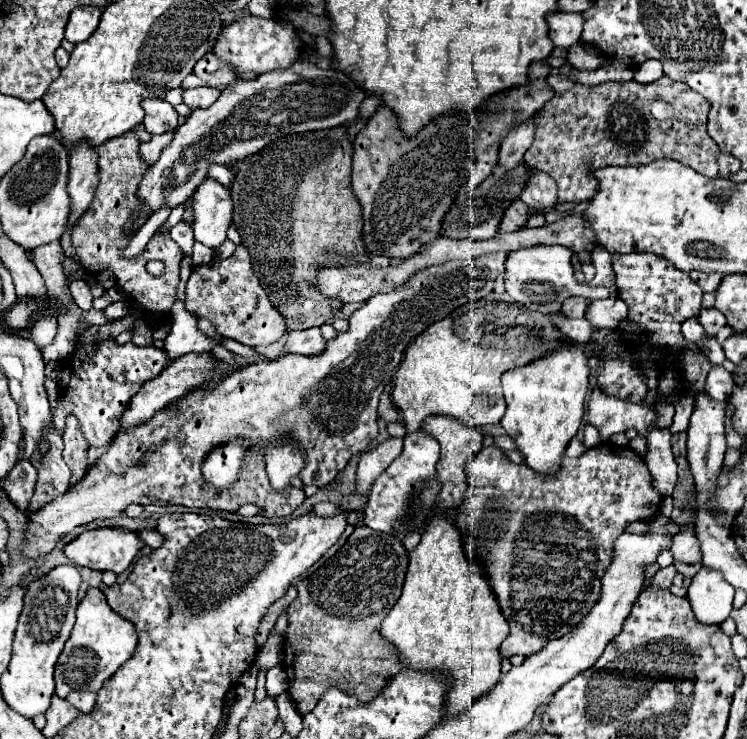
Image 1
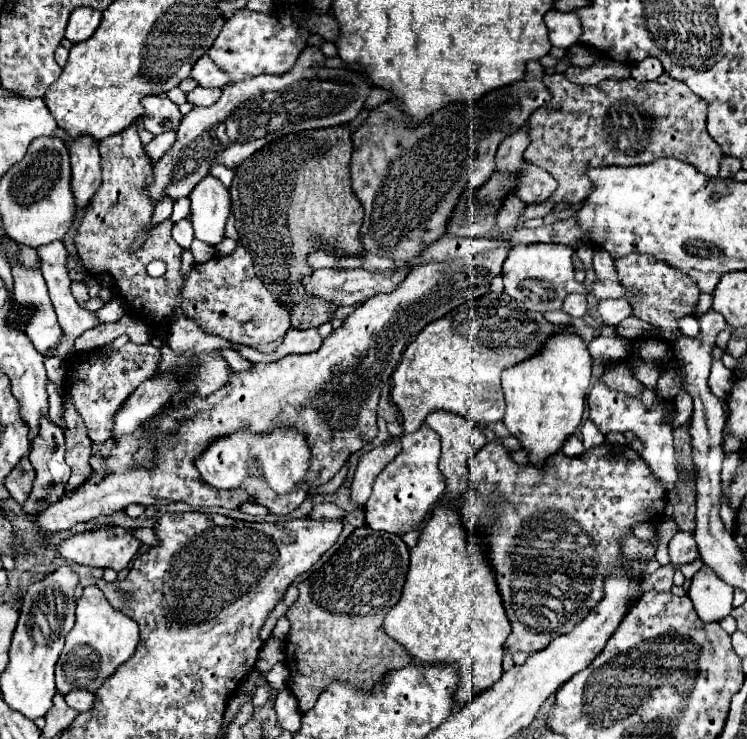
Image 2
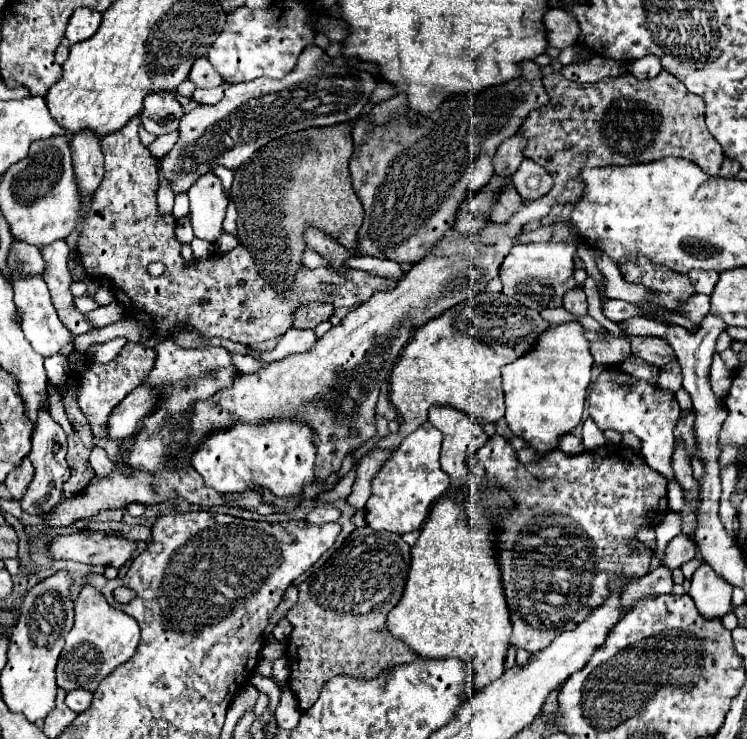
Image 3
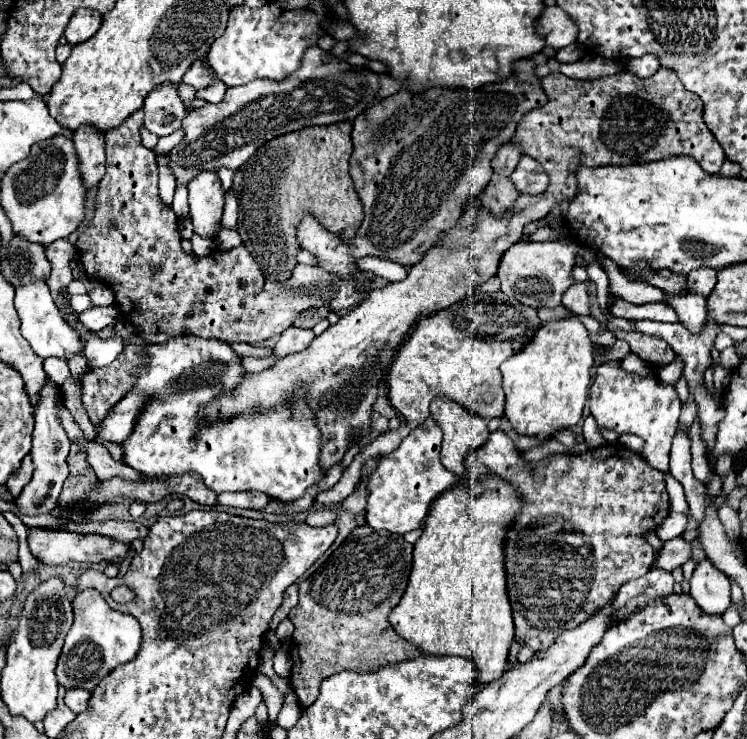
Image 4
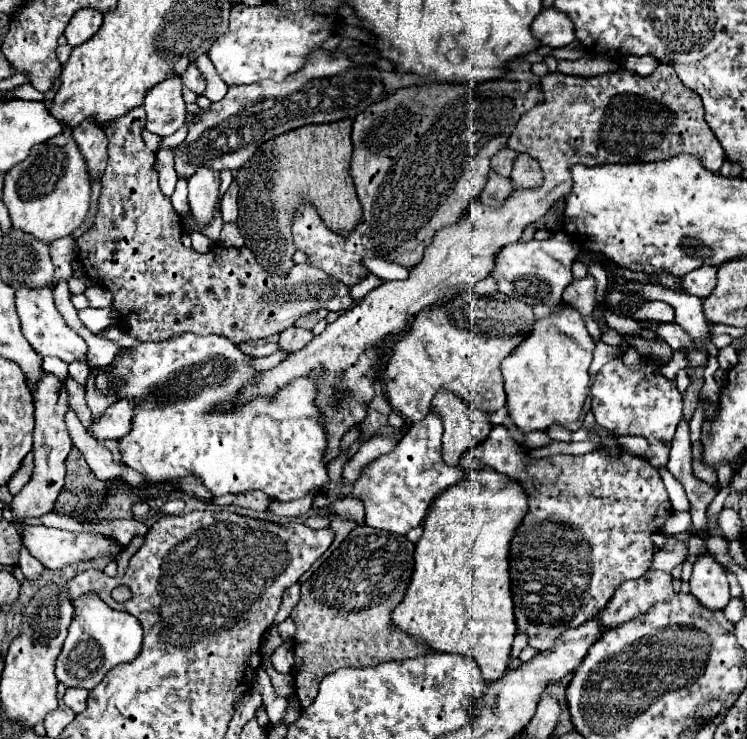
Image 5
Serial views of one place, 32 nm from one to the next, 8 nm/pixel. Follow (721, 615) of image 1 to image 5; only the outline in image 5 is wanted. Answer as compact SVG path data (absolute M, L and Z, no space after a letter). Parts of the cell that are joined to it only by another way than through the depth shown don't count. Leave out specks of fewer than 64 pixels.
M708 552L696 556L690 576L690 594L694 594L710 610L724 610L730 600L724 568Z

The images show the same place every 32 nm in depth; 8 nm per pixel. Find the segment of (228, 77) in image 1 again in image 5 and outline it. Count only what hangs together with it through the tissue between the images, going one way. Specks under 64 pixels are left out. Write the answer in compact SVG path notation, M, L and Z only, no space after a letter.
M190 66L184 72L184 86L190 88L196 96L202 96L202 92L206 90L206 80L204 80L204 76L194 66Z

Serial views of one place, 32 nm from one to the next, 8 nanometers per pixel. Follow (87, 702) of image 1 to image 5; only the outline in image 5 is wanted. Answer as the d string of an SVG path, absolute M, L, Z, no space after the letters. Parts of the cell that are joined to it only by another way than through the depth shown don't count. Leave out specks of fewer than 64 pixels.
M66 688L64 702L66 702L66 706L70 706L76 714L80 714L82 710L86 710L86 698L88 698L88 690L84 690L84 688Z

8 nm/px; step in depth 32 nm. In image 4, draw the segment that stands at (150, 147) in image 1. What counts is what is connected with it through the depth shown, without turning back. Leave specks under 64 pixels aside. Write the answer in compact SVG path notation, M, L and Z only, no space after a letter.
M180 128L180 130L176 130L174 134L170 134L170 136L164 136L164 138L160 138L158 140L158 144L156 144L156 148L154 148L154 152L156 154L160 154L160 152L168 152L168 150L172 150L178 142L180 142L180 138L184 138L184 130Z

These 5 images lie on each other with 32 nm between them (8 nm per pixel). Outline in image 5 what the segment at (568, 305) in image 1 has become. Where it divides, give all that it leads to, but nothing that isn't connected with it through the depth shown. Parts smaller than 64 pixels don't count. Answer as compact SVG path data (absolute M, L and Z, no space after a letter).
M586 274L584 278L574 278L572 284L562 294L562 300L572 304L576 310L580 310L584 316L592 316L596 308L596 280L592 274Z

